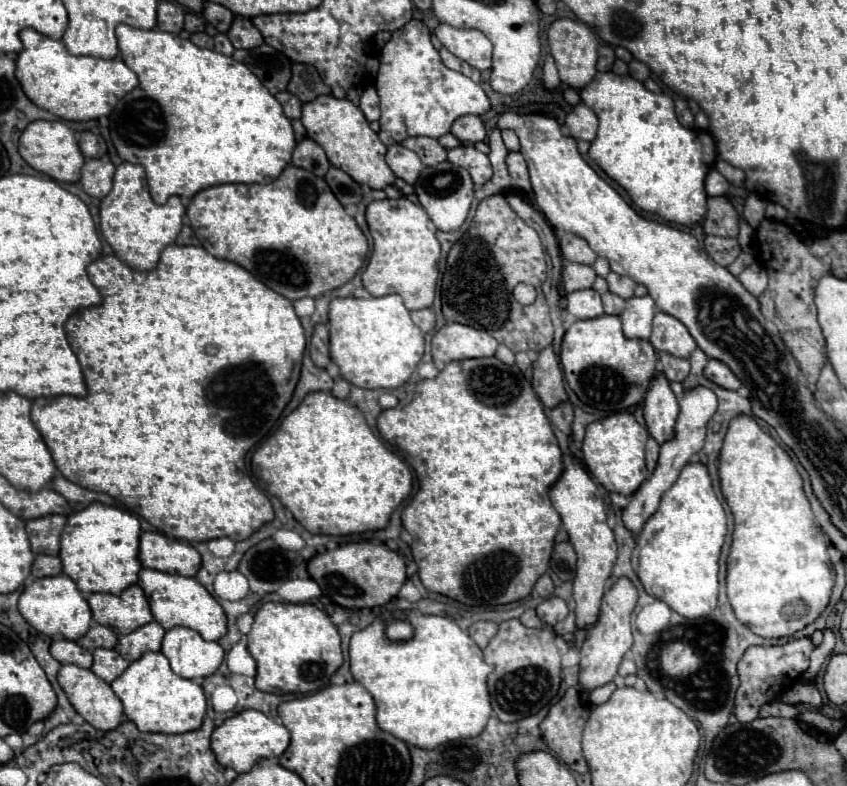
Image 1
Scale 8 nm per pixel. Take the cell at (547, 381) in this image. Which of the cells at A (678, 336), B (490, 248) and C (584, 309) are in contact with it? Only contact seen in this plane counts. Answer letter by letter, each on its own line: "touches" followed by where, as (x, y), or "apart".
A: apart
B: touches (544, 348)
C: apart

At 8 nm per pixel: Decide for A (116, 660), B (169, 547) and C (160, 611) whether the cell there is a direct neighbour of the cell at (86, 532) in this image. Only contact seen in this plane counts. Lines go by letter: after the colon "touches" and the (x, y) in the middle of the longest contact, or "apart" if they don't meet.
A: apart
B: touches (138, 548)
C: touches (138, 574)

